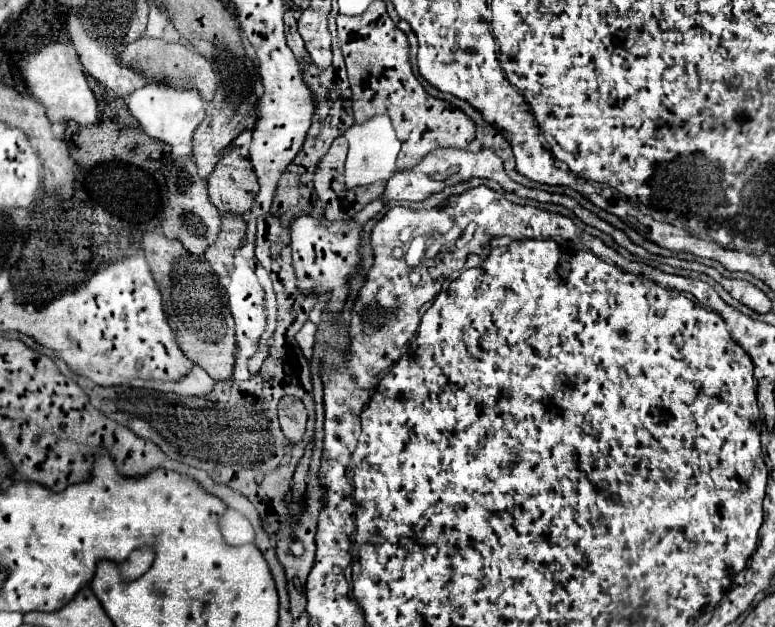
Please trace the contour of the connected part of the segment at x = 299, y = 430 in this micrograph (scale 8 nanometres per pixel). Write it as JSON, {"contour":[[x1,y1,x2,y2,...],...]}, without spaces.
{"contour":[[285,396,279,402,279,424,283,428,283,434,291,442,299,442,305,432,305,422,307,422,307,410,299,398]]}

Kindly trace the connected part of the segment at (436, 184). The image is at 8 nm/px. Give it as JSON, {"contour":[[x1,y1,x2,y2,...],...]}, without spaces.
{"contour":[[441,148,435,150,433,154,427,154,421,164,417,164,409,172,395,172,391,180,387,182,387,188,383,192,383,200,409,200,409,202,421,202,429,198,435,192,441,192,449,186,455,186,459,182,467,182,471,178,489,178,499,182,507,192,521,194,523,196,523,186,513,182,503,168,501,158,493,150,479,150,479,152,469,152,469,150,459,150,459,148]]}

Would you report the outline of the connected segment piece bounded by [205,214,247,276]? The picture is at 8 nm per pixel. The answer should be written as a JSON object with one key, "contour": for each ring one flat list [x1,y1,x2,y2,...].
{"contour":[[223,216,223,228,213,246,205,252,205,260,211,264,217,276,229,276,233,272,235,250,243,244,245,238,245,220,241,216]]}

